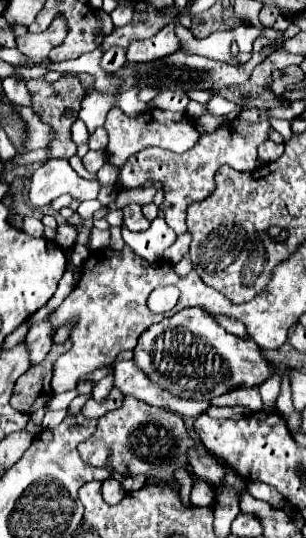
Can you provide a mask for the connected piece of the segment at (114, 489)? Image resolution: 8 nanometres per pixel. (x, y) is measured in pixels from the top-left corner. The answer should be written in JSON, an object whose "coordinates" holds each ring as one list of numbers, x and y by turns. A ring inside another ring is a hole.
{"coordinates":[[109,478,107,482,101,482,101,492,103,492,103,500,107,504,117,504,119,500,123,500,125,496,125,488,121,486,121,482,117,482,115,478]]}

